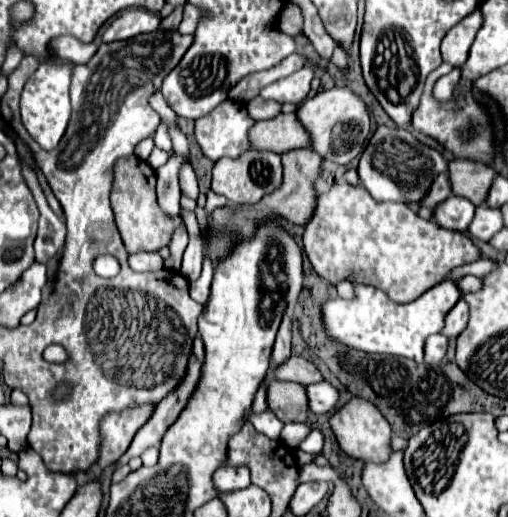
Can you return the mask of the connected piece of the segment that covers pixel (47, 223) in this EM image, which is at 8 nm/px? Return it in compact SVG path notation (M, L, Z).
M23 165L23 175L35 195L35 201L39 205L41 211L41 219L39 219L39 231L35 237L35 259L37 263L47 263L51 259L51 255L57 255L57 251L63 249L65 243L65 223L51 211L51 207L47 205L47 199L43 195L43 189L35 177L35 173Z

